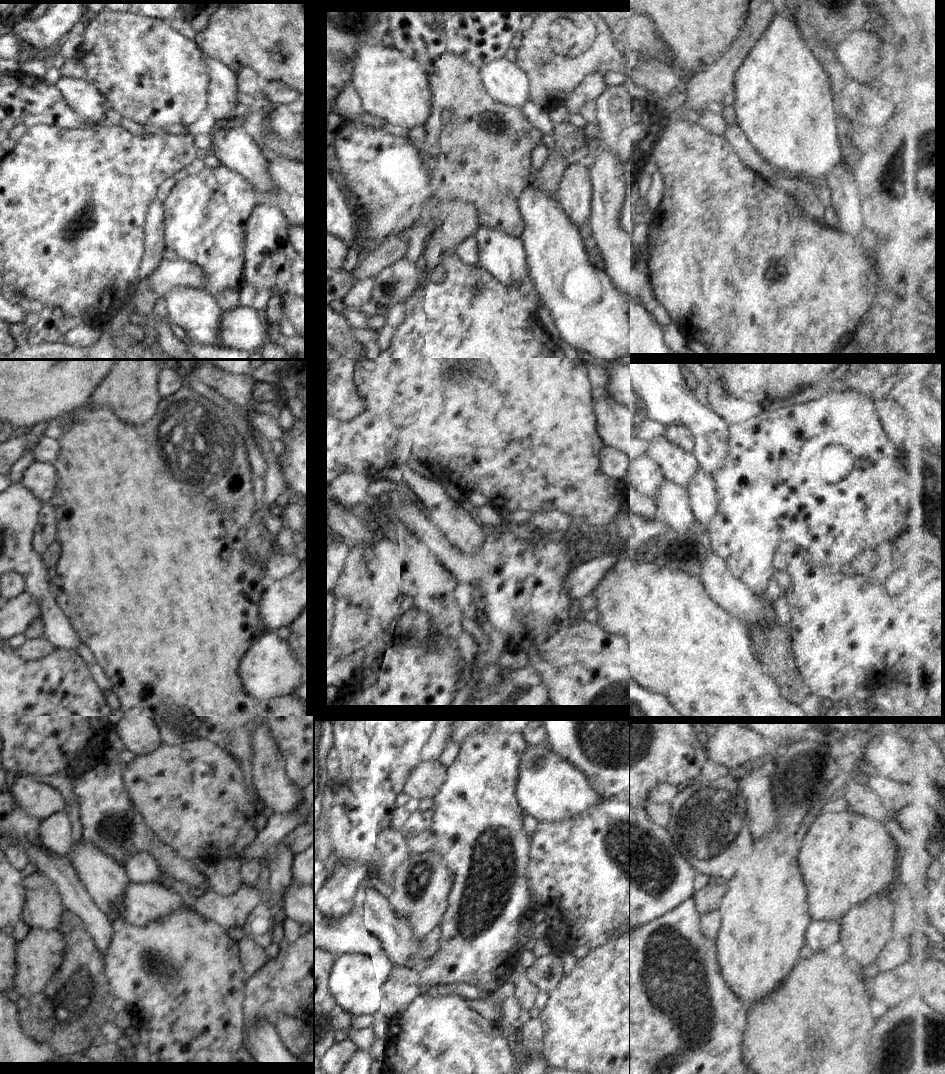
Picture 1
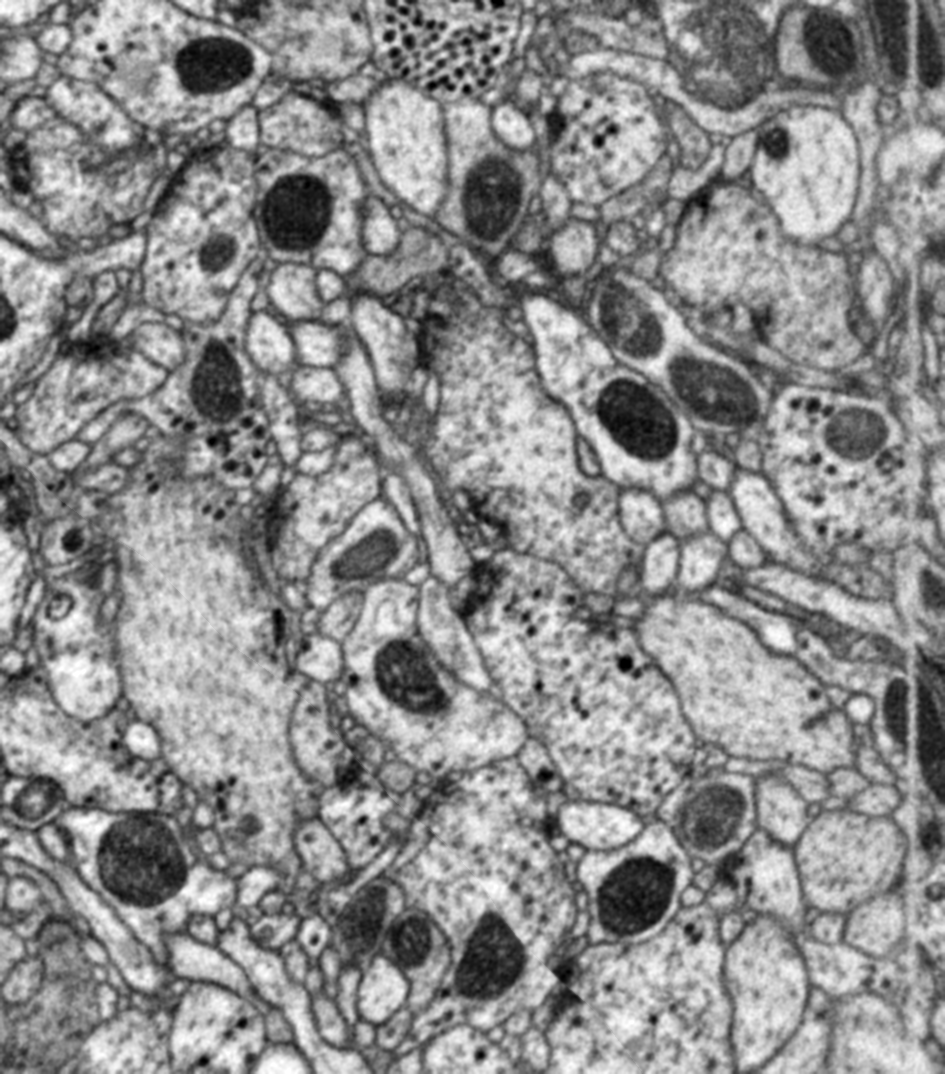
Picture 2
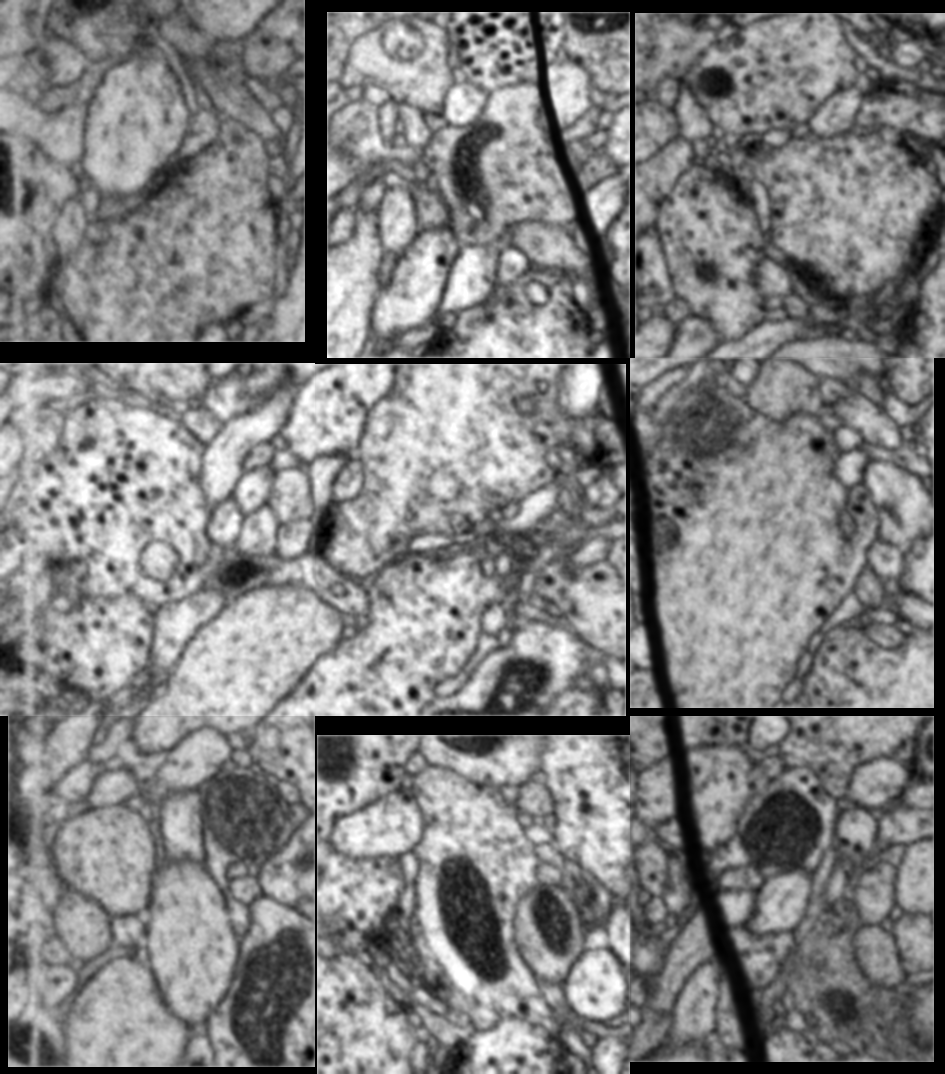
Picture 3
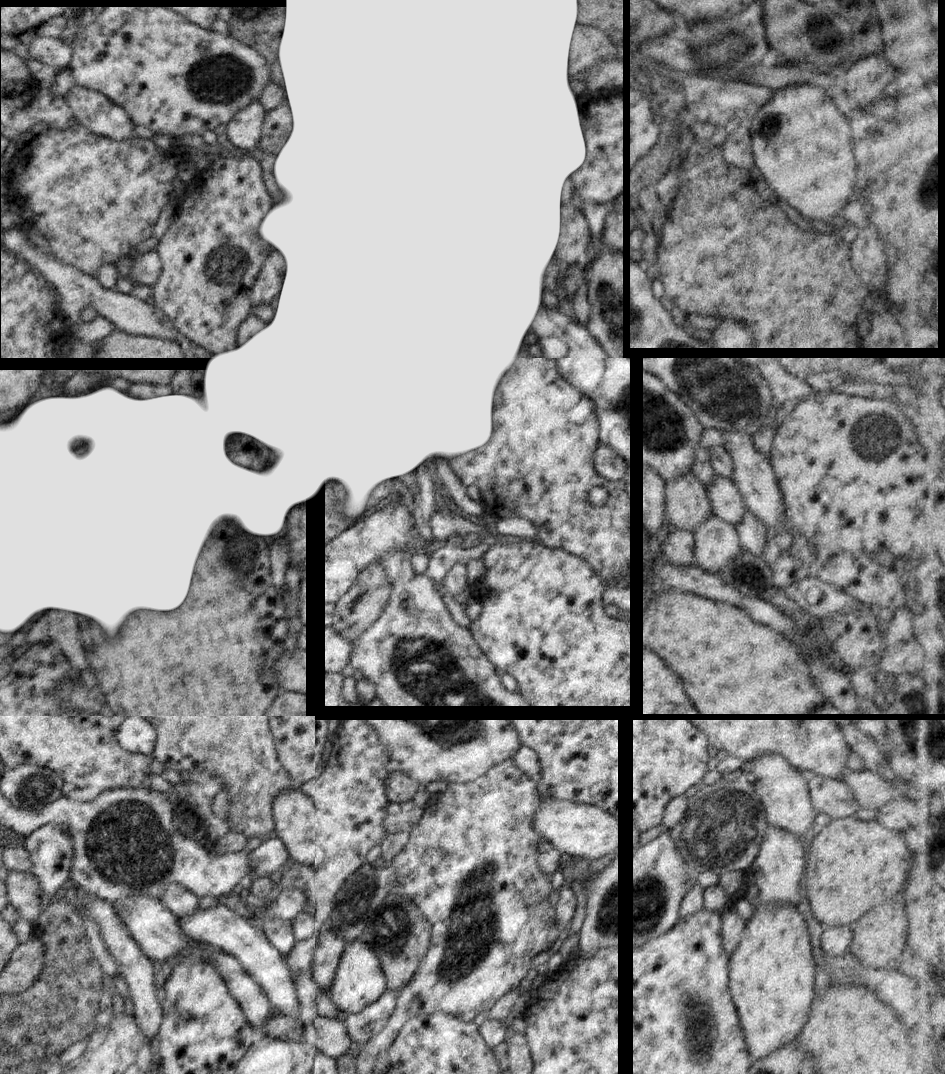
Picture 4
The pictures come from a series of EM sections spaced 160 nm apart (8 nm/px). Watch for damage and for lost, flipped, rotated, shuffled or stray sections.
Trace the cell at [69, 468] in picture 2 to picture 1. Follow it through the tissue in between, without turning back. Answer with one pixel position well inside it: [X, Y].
[0, 539]

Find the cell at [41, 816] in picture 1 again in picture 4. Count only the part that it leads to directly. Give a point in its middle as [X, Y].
[29, 787]

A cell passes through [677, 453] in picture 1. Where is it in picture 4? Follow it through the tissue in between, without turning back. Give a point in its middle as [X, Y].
[726, 500]

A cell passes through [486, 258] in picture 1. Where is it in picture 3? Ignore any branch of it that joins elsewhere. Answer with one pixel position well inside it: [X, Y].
[471, 281]

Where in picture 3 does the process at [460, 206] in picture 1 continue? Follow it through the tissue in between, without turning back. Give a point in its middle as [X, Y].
[549, 249]

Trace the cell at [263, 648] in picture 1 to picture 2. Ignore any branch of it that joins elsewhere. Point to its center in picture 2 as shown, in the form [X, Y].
[317, 658]

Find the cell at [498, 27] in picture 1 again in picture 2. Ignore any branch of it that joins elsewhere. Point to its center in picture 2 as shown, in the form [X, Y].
[442, 17]

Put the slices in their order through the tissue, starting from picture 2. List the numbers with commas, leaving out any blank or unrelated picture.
2, 4, 3, 1

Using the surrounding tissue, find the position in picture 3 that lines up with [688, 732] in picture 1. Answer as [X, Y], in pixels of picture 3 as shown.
[268, 728]

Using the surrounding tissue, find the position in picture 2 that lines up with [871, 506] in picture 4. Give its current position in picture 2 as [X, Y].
[850, 502]

